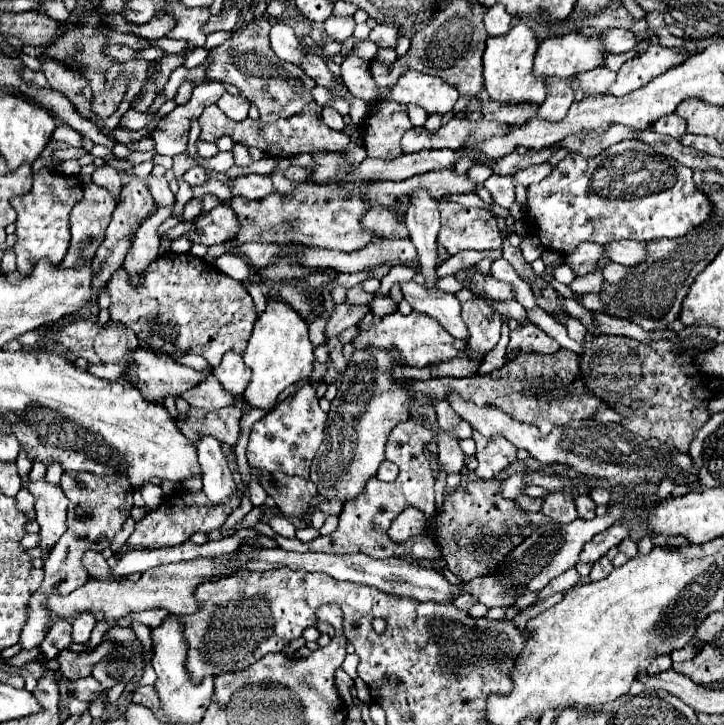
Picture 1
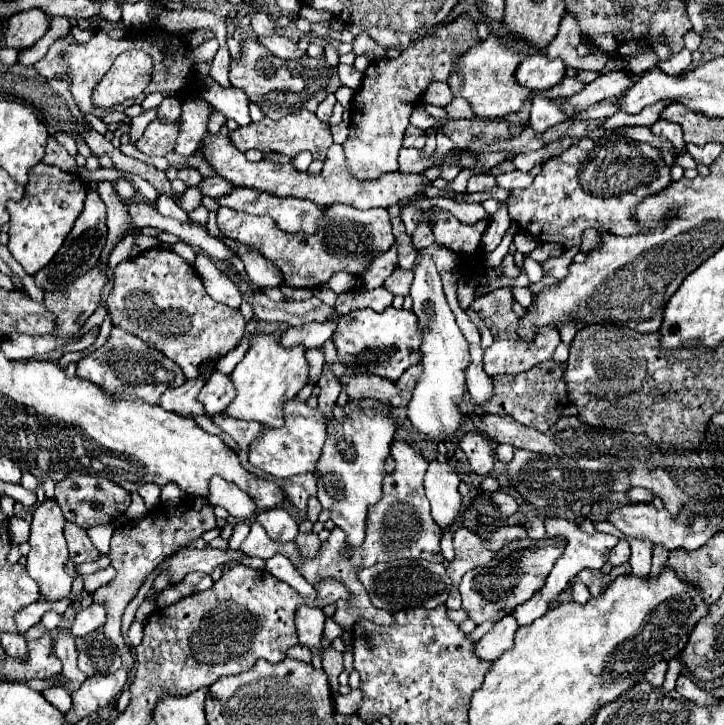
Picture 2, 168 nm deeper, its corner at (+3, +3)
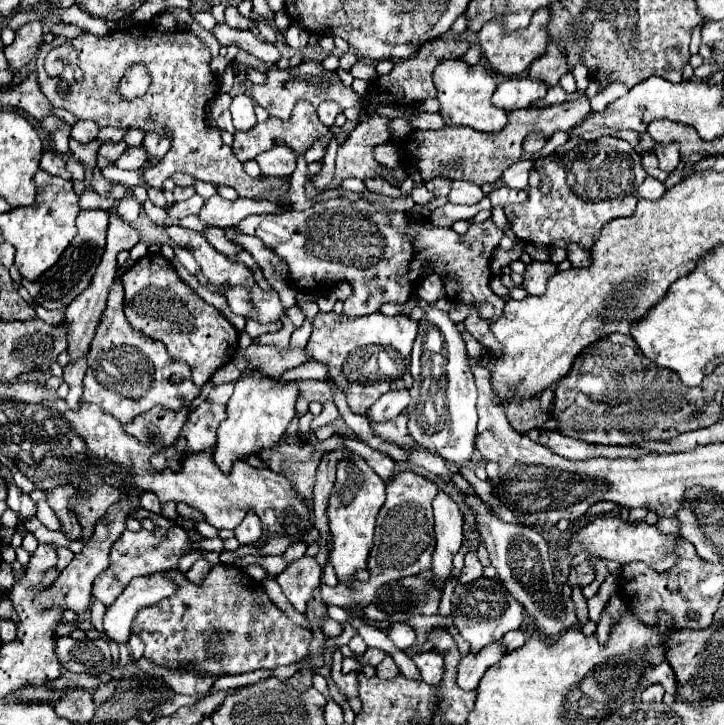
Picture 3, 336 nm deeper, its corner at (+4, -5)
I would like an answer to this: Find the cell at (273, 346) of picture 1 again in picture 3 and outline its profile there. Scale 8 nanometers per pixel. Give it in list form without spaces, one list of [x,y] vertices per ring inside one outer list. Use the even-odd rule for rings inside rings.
[[[249,372],[235,382],[235,392],[227,402],[227,418],[219,424],[217,446],[213,450],[213,460],[223,472],[231,472],[235,460],[247,456],[257,456],[261,448],[275,448],[285,434],[285,428],[295,416],[295,402],[299,390],[295,382],[281,382],[283,388],[277,388],[277,380],[271,380],[259,372]]]

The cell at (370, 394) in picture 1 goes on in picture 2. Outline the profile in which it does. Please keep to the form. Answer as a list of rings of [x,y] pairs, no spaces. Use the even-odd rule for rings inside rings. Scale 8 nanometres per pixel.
[[[348,410],[344,422],[336,426],[328,424],[328,436],[322,456],[316,464],[318,470],[318,500],[324,508],[330,508],[330,520],[348,534],[352,546],[364,542],[364,520],[366,508],[376,504],[382,496],[382,478],[386,476],[384,460],[390,454],[390,444],[394,440],[396,424],[392,416],[370,410]]]

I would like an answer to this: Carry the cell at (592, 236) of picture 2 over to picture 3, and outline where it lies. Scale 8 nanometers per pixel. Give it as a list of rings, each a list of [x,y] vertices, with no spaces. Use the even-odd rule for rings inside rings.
[[[567,244],[565,250],[567,250],[567,260],[571,262],[573,268],[583,268],[583,266],[591,264],[589,262],[589,250],[579,248],[577,244]]]

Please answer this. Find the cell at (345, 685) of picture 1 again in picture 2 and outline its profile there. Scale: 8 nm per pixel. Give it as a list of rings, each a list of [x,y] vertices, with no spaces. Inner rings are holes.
[[[328,646],[324,650],[324,656],[322,656],[322,668],[328,674],[328,682],[330,682],[332,692],[336,694],[338,692],[338,676],[344,670],[344,666],[342,666],[342,654],[338,650],[334,650],[334,648]]]

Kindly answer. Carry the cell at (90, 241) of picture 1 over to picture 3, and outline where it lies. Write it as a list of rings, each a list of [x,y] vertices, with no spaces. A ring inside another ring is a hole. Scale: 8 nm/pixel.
[[[83,210],[77,216],[77,236],[73,238],[69,248],[63,252],[59,262],[45,274],[45,284],[29,282],[25,278],[21,280],[21,284],[27,288],[31,298],[37,300],[37,304],[41,304],[43,308],[49,308],[49,310],[65,308],[71,304],[71,300],[75,296],[79,296],[91,284],[91,278],[93,278],[95,268],[103,254],[107,224],[109,224],[109,212],[105,212],[105,210]]]

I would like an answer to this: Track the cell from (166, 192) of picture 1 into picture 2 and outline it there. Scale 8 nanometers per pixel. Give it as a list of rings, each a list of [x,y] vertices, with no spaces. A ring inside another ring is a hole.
[[[158,194],[158,200],[156,200],[156,210],[164,216],[170,216],[170,218],[176,218],[180,222],[188,222],[188,214],[176,204],[174,198],[170,198],[168,194]]]

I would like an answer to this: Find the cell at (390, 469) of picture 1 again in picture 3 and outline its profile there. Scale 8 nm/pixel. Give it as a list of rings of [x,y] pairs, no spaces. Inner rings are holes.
[[[345,438],[345,444],[347,444],[347,448],[349,448],[351,452],[355,452],[355,454],[359,454],[363,460],[367,460],[367,464],[369,464],[385,482],[391,480],[393,468],[395,468],[395,460],[393,460],[391,456],[381,454],[379,450],[367,446],[365,442],[361,442],[361,440],[357,440],[357,438]]]

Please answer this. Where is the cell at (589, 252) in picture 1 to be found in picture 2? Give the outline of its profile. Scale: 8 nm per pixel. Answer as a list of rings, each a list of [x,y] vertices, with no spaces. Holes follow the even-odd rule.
[[[578,246],[576,248],[570,248],[570,250],[564,250],[558,258],[550,258],[546,260],[542,266],[544,266],[544,274],[552,274],[556,276],[558,280],[562,280],[566,274],[568,274],[568,266],[572,262],[572,258],[578,254]]]

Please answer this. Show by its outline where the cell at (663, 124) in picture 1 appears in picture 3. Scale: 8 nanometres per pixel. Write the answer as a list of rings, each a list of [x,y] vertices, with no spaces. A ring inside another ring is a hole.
[[[661,144],[655,148],[655,154],[659,158],[659,168],[663,172],[673,172],[679,166],[679,144]]]

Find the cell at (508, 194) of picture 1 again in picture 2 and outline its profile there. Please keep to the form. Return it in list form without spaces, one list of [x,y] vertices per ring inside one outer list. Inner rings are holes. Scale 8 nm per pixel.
[[[474,174],[468,180],[468,190],[466,192],[486,192],[490,188],[496,188],[496,178],[494,176],[486,176],[486,174]]]

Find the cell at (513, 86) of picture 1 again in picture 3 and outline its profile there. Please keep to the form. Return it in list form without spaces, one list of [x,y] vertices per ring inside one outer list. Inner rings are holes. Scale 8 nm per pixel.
[[[443,60],[435,68],[435,86],[439,100],[439,114],[445,120],[445,126],[469,126],[479,132],[499,132],[507,124],[507,112],[499,112],[491,104],[491,96],[497,88],[497,78],[483,68],[481,64],[469,66],[461,60]]]

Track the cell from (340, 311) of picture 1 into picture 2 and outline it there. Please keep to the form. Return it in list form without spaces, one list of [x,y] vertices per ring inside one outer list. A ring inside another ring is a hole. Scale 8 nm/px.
[[[326,320],[326,322],[308,322],[302,326],[294,326],[288,328],[288,332],[282,334],[280,342],[286,346],[294,346],[294,344],[302,344],[304,348],[316,348],[322,346],[336,330],[336,322],[334,320]]]

